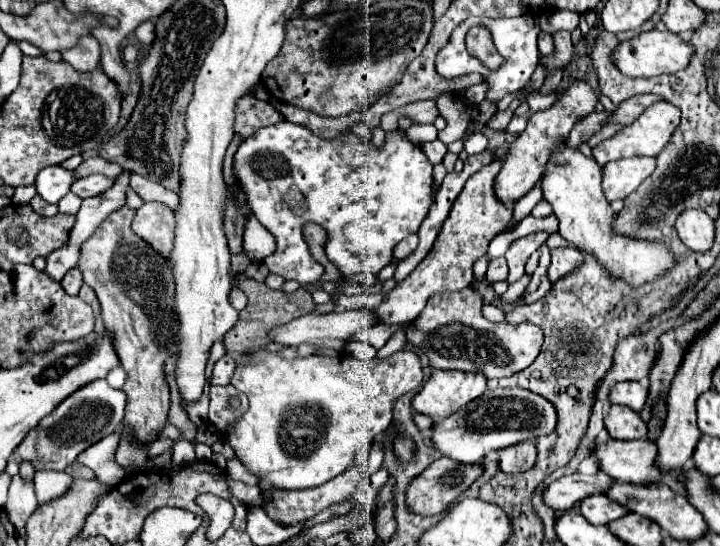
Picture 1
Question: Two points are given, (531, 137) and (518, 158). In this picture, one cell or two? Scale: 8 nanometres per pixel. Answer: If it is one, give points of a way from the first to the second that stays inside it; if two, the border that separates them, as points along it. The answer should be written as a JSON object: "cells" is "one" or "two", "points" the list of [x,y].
{"cells":"one","points":[[520,146]]}

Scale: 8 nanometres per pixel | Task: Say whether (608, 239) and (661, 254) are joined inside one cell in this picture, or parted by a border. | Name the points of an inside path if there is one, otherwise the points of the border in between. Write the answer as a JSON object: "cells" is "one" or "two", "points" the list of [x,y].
{"cells":"one","points":[[606,239],[608,248]]}

